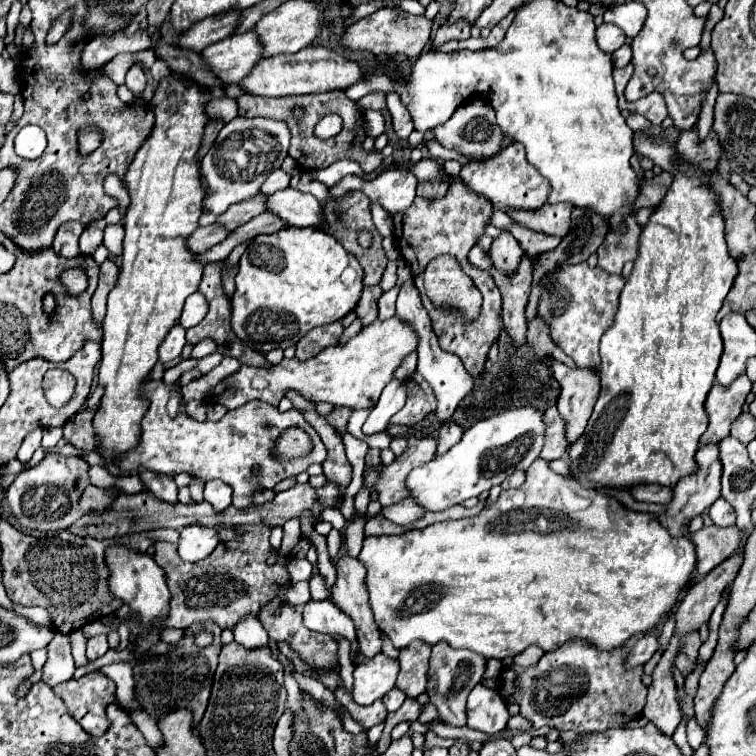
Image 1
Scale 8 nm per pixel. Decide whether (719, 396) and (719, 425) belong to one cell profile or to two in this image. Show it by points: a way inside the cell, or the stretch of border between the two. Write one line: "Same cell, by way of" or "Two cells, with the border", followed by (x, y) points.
Same cell, by way of (721, 411)

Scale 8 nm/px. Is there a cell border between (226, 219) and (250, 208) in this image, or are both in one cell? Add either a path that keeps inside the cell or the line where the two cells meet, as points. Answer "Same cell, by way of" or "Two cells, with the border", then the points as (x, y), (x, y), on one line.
Same cell, by way of (238, 211)

